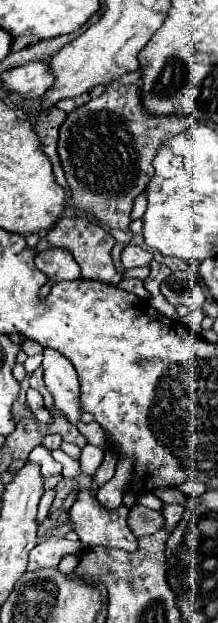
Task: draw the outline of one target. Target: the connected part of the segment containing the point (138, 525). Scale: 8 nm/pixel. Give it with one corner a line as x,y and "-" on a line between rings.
133,505
127,515
127,525
133,531
133,535
137,535
137,537
153,535
153,533
161,531
165,525
165,517
161,519
161,515
163,515
161,511
153,511
143,505

